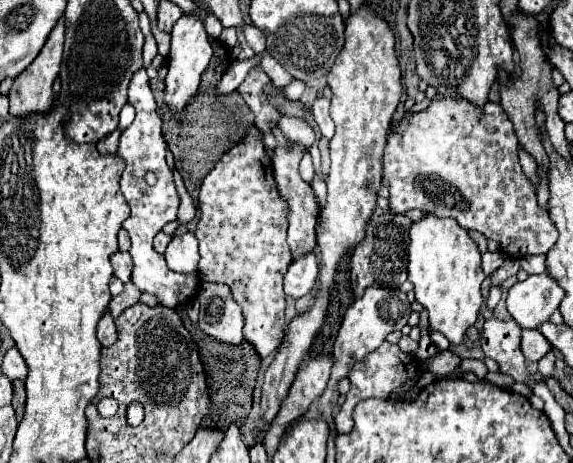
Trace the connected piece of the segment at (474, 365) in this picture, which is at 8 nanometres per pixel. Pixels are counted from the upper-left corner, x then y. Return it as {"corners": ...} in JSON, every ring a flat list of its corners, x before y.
{"corners":[[462,360,460,368,452,376,462,376,462,372,466,372,466,370,472,370,480,380,488,374,488,368,486,368,486,364,482,360]]}

